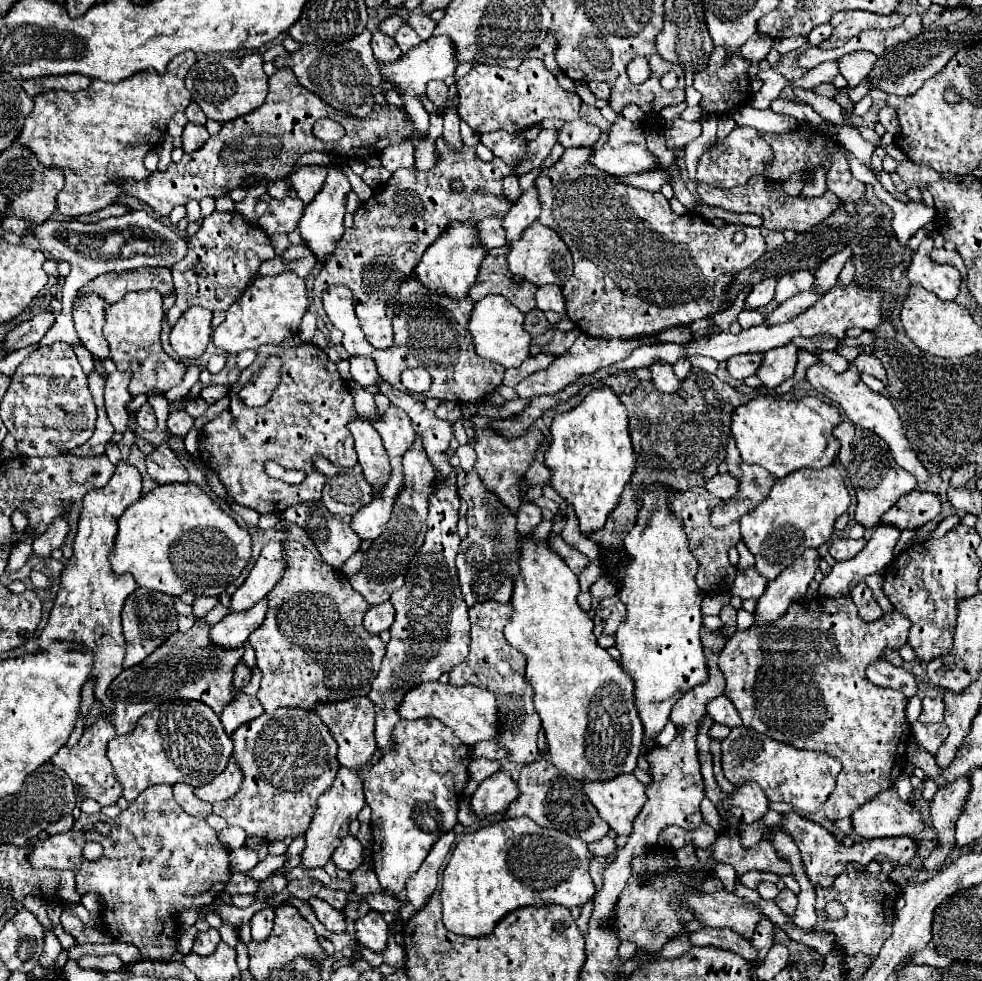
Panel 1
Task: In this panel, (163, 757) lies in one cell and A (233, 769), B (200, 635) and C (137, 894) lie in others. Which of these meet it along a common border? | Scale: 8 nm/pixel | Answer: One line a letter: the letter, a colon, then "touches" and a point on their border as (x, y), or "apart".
A: touches (216, 775)
B: touches (166, 701)
C: touches (150, 787)

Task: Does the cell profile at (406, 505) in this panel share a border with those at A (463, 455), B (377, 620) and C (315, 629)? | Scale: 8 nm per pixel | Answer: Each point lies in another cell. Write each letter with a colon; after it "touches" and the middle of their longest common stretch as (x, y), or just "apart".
A: apart
B: touches (379, 603)
C: touches (358, 592)

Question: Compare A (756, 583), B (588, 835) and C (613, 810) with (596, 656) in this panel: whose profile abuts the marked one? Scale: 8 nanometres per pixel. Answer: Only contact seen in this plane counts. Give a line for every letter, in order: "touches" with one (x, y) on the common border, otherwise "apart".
A: apart
B: touches (565, 772)
C: touches (608, 780)

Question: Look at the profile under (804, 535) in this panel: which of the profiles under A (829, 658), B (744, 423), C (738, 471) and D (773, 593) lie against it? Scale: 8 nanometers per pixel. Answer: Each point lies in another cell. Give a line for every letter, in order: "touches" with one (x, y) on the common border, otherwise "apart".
A: apart
B: touches (805, 468)
C: touches (759, 502)
D: touches (792, 563)

